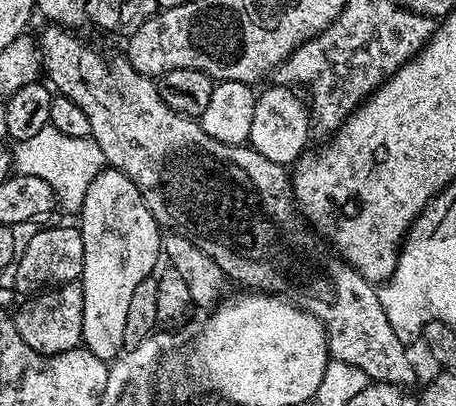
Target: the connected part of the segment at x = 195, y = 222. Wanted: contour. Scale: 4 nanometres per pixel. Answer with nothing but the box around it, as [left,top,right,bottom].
[40,24,414,387]

